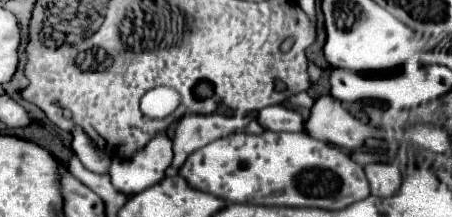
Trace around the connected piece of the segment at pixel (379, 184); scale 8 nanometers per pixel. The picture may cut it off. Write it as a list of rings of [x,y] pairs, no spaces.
[[[370,163],[364,167],[366,177],[372,189],[372,195],[376,197],[390,197],[398,191],[402,183],[402,173],[398,165],[388,165],[388,163]]]

